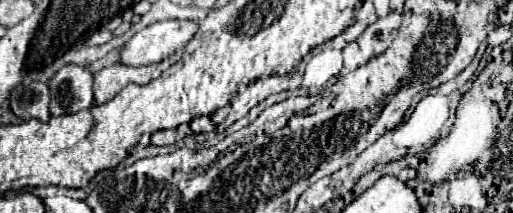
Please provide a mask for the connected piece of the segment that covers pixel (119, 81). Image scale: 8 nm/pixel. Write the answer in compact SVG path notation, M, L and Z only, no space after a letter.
M123 63L105 67L101 71L95 73L95 83L93 83L93 91L95 91L95 103L107 103L109 99L113 99L123 87L127 87L129 83L139 83L145 85L153 79L151 75L151 65L143 65L143 67L127 67Z

